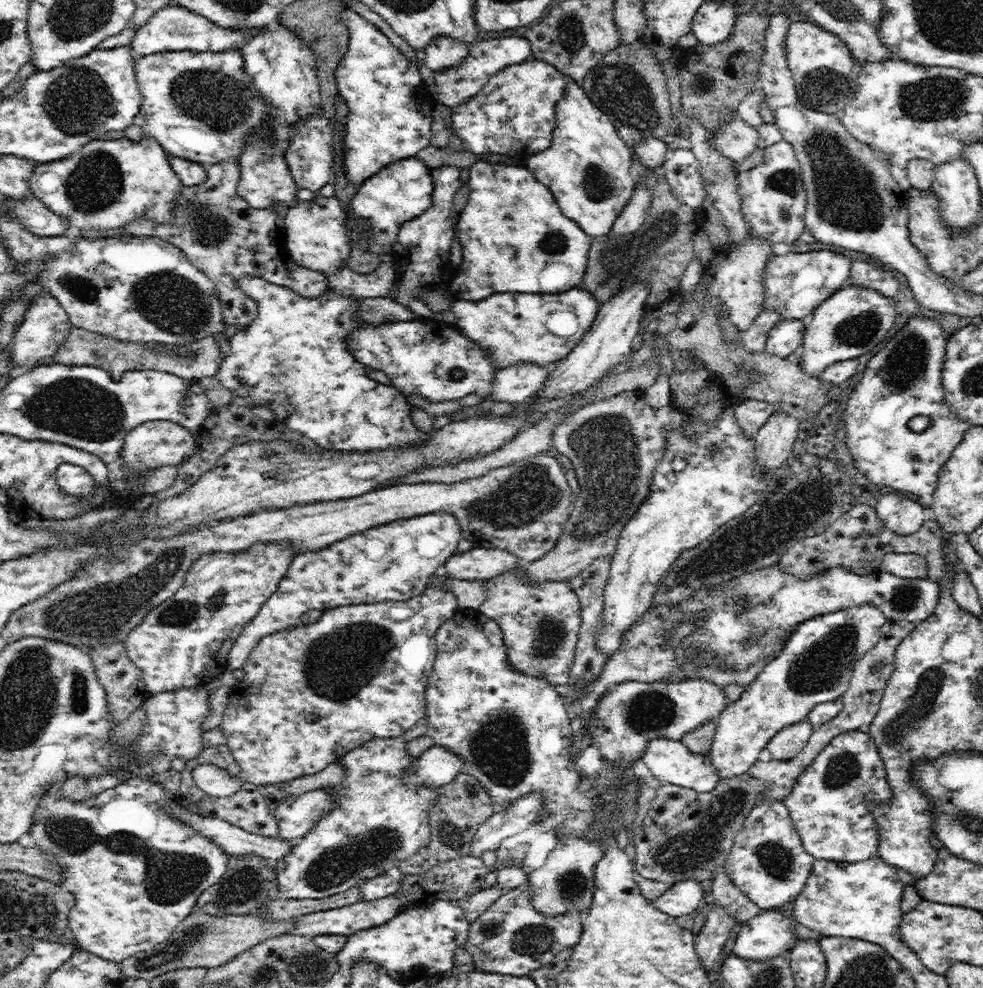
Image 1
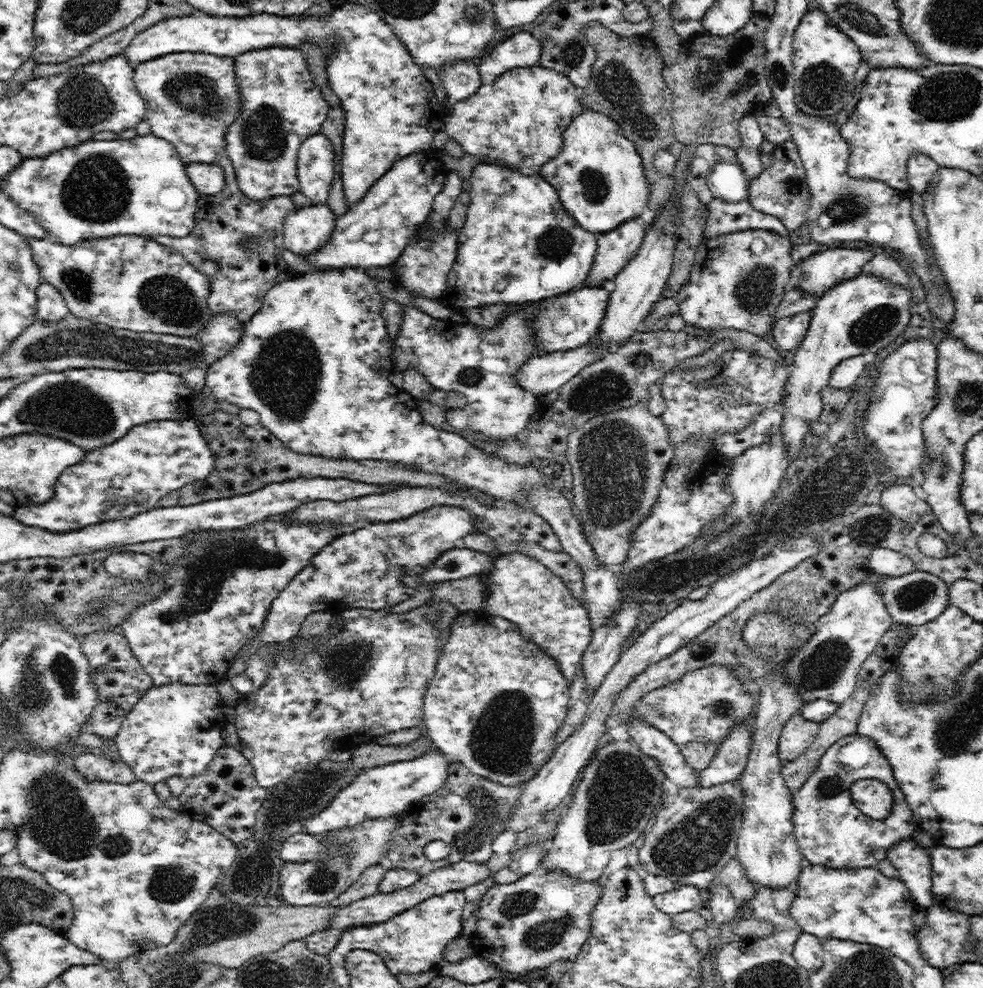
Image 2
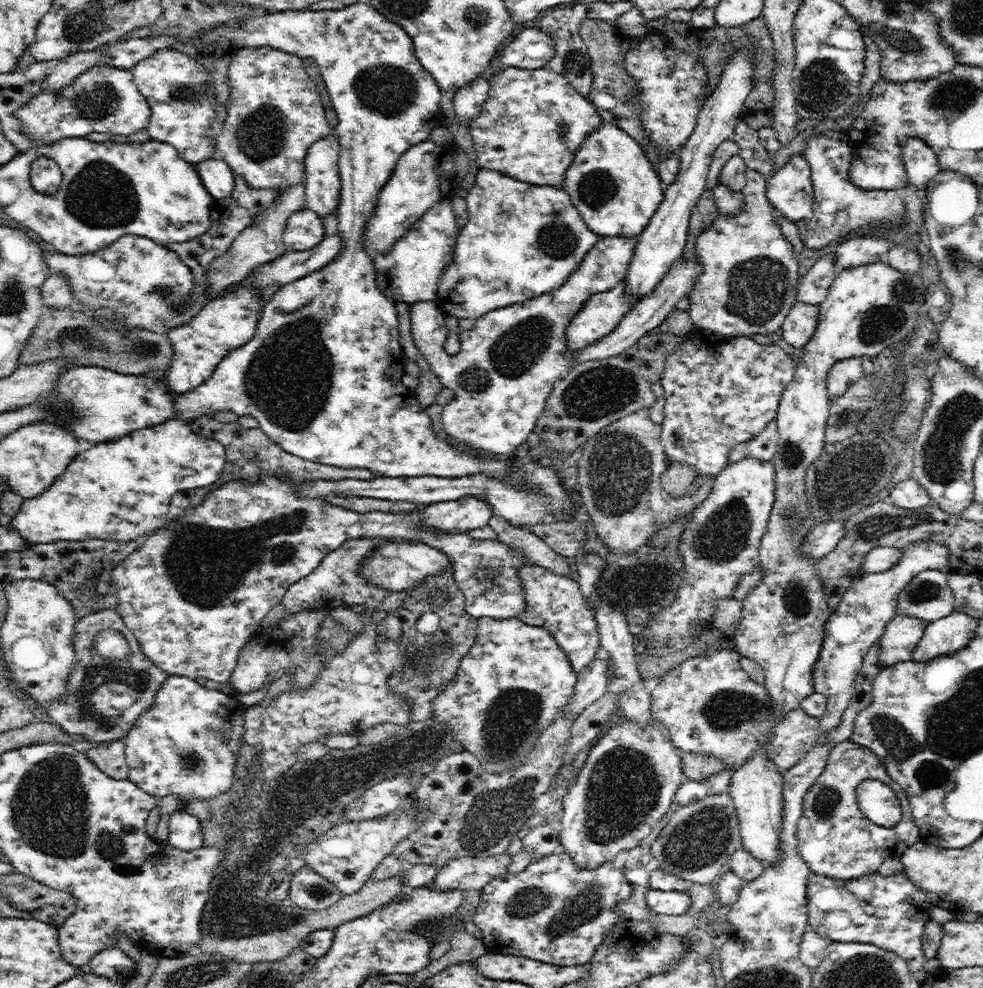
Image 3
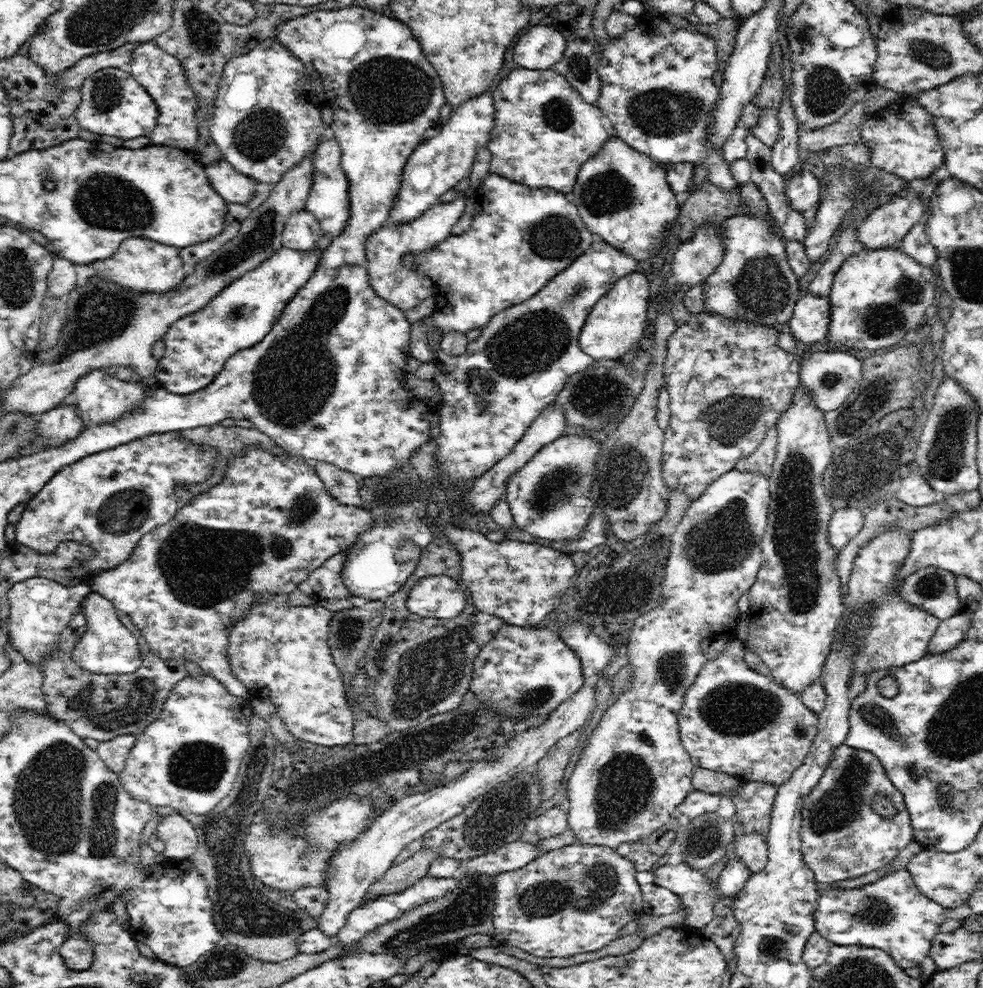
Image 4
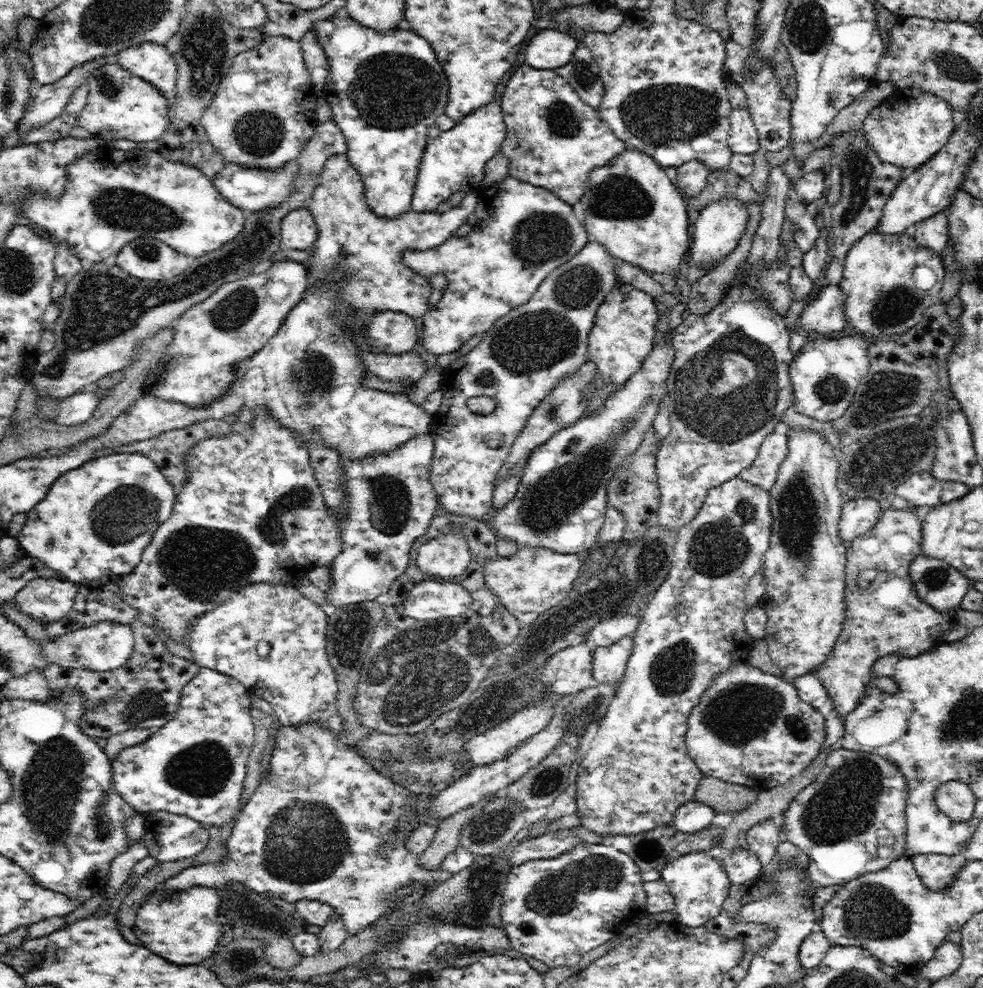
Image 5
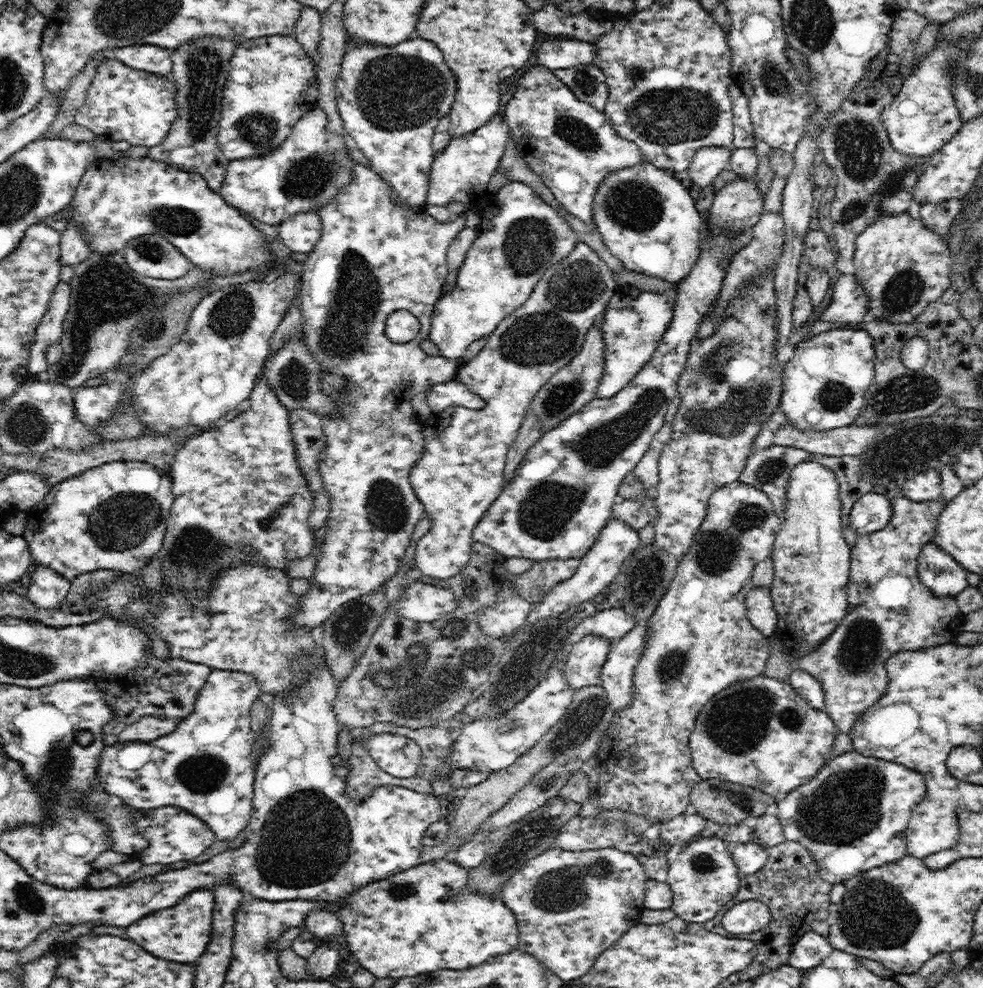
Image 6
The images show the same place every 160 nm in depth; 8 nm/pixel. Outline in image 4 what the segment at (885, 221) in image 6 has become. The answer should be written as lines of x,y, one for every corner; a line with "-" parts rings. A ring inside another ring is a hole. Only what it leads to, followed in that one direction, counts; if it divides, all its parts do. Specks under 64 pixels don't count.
900,247
866,249
849,256
834,276
830,297
830,328
826,338
832,346
846,346
847,350
880,350
894,348
912,328
916,328
930,304
935,304
939,275
933,267
922,266

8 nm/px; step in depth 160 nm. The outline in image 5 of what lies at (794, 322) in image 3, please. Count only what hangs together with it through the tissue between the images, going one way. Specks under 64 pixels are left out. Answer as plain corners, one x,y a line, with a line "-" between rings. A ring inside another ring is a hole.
824,285
818,295
803,310
799,318
801,332
808,334
830,334
846,327
846,311
844,311
846,295
838,285

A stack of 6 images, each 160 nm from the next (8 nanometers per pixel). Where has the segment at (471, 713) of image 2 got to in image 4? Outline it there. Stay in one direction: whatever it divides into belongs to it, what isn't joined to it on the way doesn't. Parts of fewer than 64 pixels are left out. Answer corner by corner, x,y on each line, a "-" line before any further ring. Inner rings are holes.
506,624
500,626
494,640
472,662
472,682
468,694
496,709
496,713
512,719
529,716
548,718
551,712
586,681
580,657
569,644
547,628
528,628

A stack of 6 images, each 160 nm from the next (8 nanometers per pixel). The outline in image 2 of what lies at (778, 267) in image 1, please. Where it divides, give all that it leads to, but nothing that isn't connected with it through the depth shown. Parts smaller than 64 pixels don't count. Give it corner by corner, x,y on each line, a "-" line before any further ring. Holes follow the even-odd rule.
833,248
820,251
804,259
797,267
803,268
801,275
798,277
798,289
814,293
816,297
822,298
822,295
835,287
843,280
854,278
862,273
862,268
868,264
875,254
871,251
852,248

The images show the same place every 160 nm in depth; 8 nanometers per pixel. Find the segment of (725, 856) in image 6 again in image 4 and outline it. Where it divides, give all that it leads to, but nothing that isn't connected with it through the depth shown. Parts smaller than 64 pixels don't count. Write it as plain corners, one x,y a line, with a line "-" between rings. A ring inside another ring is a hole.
664,861
654,870
654,883
678,896
686,909
685,924
703,930
714,919
714,904
722,896
703,872
688,864
670,866

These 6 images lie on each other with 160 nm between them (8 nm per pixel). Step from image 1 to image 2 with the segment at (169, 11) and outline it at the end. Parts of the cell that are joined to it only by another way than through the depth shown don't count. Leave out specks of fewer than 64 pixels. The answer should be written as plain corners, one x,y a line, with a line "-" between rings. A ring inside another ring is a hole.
362,1
344,2
323,17
258,13
238,18
202,12
174,16
138,32
123,54
137,66
175,52
203,52
233,58
258,48
294,48
304,42
335,42
335,51
326,59
327,75
345,112
341,179
346,202
352,206
400,159
413,152
431,150
434,134
442,129
446,117
445,107
438,101
432,83
422,73
422,67
414,62
408,47
382,17

